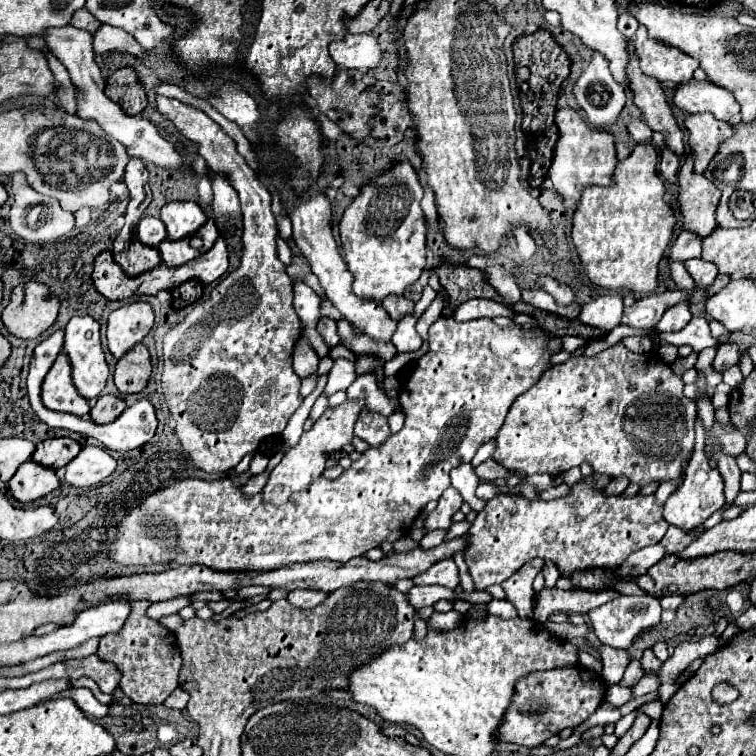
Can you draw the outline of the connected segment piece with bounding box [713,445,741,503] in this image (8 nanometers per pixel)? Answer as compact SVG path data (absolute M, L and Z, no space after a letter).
M719 445L713 447L713 453L717 457L717 463L719 463L719 471L725 479L725 499L727 503L733 503L733 499L737 497L739 493L739 479L741 479L741 469L737 467L735 463L735 457L733 455L727 455L723 453L723 449Z

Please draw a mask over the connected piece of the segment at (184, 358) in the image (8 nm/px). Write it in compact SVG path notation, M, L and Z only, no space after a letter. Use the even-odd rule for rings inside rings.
M157 97L157 109L167 115L179 133L199 145L199 155L207 161L213 171L225 171L233 175L233 187L237 187L243 211L243 259L237 271L227 275L211 291L209 299L195 307L181 323L167 331L163 341L163 395L167 407L175 419L175 433L181 447L189 453L195 467L205 473L225 473L239 465L239 461L253 453L261 439L279 435L291 415L301 407L303 397L299 393L301 377L295 373L291 363L291 351L295 341L301 337L301 321L293 307L293 281L285 273L285 265L277 257L275 249L275 217L271 213L271 195L257 181L245 159L237 153L235 141L203 111L185 105L177 99Z

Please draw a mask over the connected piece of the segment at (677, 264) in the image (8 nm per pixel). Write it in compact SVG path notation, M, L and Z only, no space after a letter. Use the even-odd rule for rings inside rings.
M673 261L671 263L671 277L673 277L673 281L677 283L679 289L691 289L695 285L695 281L689 275L689 271L685 269L683 261Z

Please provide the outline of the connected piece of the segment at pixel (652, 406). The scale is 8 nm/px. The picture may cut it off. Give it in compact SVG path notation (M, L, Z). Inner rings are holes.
M617 343L593 357L579 355L549 367L529 391L519 395L495 437L497 449L493 459L521 475L547 473L557 477L575 465L591 463L595 473L611 479L625 475L639 487L653 481L679 481L683 461L691 455L695 445L695 417L697 405L683 395L681 377L677 377L657 353L633 353Z

